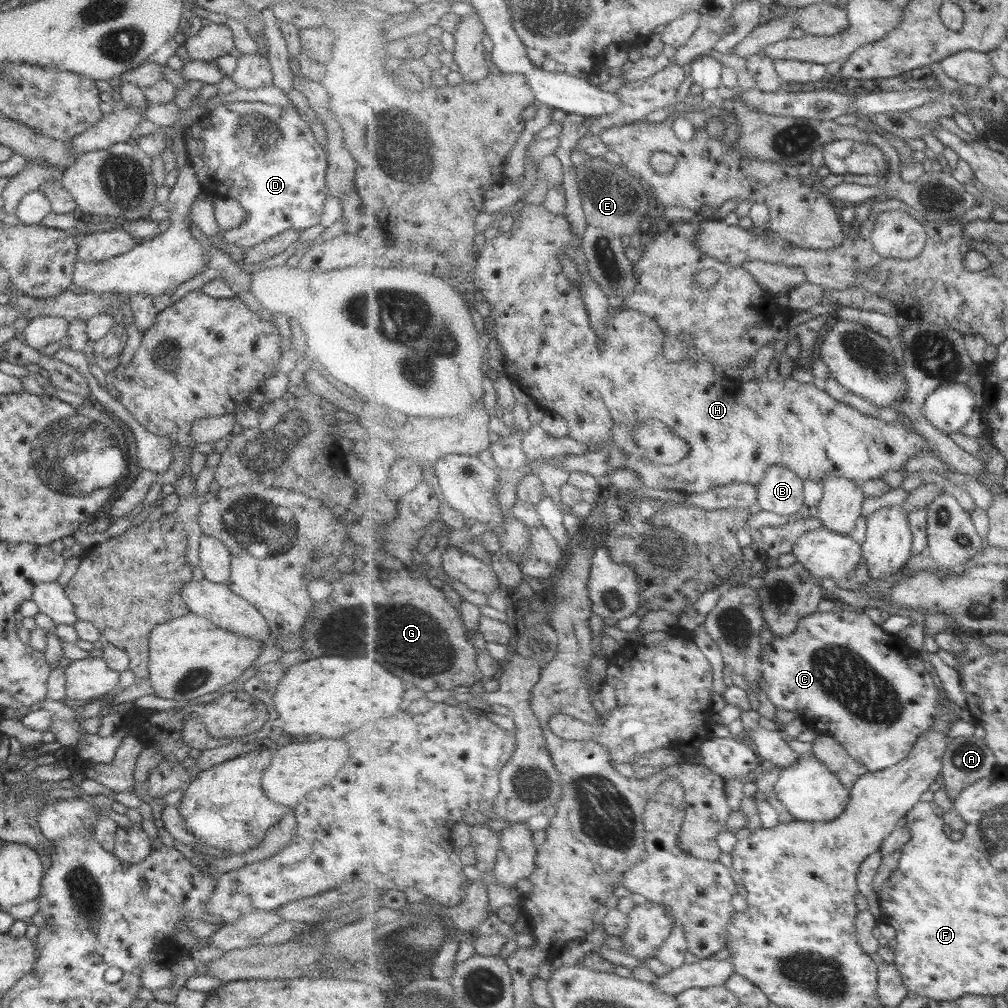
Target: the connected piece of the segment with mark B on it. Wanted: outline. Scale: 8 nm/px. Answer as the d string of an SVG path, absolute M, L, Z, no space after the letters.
M772 466L759 486L762 509L782 516L799 515L806 505L807 480L786 466Z

